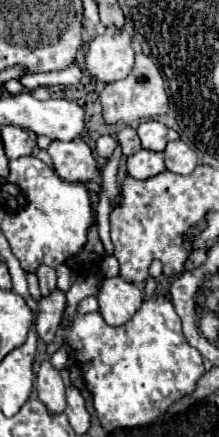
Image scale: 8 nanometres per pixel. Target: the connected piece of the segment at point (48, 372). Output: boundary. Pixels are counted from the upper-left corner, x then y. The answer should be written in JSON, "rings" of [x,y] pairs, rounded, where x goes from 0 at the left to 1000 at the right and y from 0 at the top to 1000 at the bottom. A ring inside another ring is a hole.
{"rings":[[[228,831],[183,835],[174,863],[164,863],[164,895],[174,895],[174,913],[210,927],[228,950],[283,945],[301,936],[292,872]]]}

